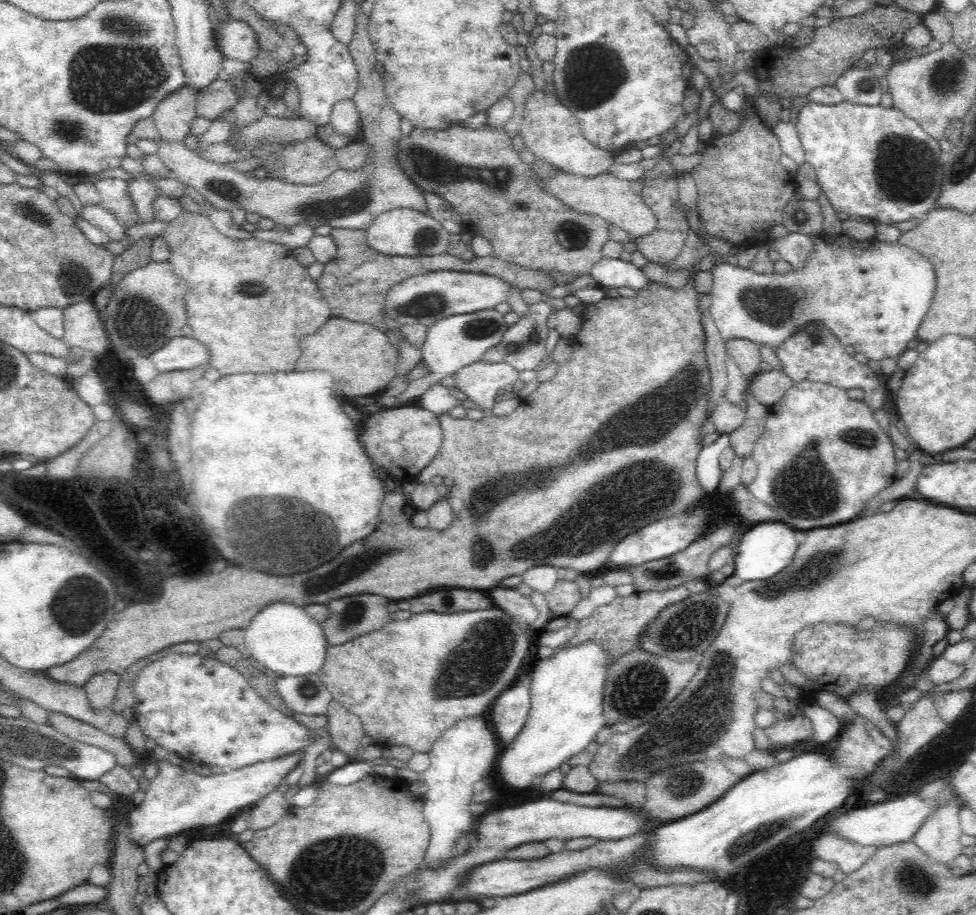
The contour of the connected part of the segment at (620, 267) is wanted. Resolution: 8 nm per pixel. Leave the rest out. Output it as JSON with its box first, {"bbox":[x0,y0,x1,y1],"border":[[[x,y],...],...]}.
{"bbox":[590,257,650,291],"border":[[[602,257],[592,266],[590,275],[601,288],[611,286],[618,289],[620,286],[627,286],[638,291],[650,284],[650,279],[640,267],[619,258]]]}

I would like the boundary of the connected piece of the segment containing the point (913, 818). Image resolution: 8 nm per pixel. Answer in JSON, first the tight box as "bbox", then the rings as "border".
{"bbox":[825,793,938,846],"border":[[[913,793],[873,805],[854,806],[838,818],[826,823],[825,829],[827,832],[835,832],[838,836],[862,846],[890,846],[910,841],[924,819],[938,807],[937,800],[924,800],[921,796]]]}

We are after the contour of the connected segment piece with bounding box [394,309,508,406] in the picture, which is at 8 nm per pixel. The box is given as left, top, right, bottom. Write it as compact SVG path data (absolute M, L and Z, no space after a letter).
M496 309L452 315L431 324L428 332L426 332L426 340L421 346L421 358L429 366L429 374L409 382L406 390L396 396L399 404L394 406L413 403L413 401L429 389L430 385L438 383L445 375L457 376L458 369L480 361L486 350L491 346L496 347L502 340L507 328L508 326L504 322L503 315L496 311Z

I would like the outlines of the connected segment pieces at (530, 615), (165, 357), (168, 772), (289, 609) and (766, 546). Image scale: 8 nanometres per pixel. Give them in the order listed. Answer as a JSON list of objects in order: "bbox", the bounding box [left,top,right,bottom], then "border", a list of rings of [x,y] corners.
[{"bbox":[486,586,538,624],"border":[[[496,586],[486,592],[493,603],[515,619],[526,620],[528,624],[531,624],[538,618],[536,606],[516,589]]]},{"bbox":[147,337,210,373],"border":[[[174,337],[162,348],[150,353],[147,358],[160,373],[186,371],[194,367],[208,367],[210,353],[208,349],[192,337]]]},{"bbox":[127,751,304,847],"border":[[[304,751],[257,762],[239,769],[215,770],[211,775],[198,775],[170,761],[149,756],[158,766],[158,773],[148,780],[144,800],[127,813],[128,837],[132,843],[144,847],[157,838],[175,837],[186,828],[214,826],[224,818],[250,808],[281,783],[281,780],[303,759]]]},{"bbox":[243,601,328,676],"border":[[[276,601],[261,608],[243,629],[247,652],[266,668],[278,674],[304,676],[317,673],[325,663],[328,641],[322,625],[302,609],[286,601]]]},{"bbox":[734,522,800,580],"border":[[[762,522],[752,526],[748,532],[744,532],[740,546],[736,549],[734,560],[735,574],[742,580],[764,580],[774,578],[774,574],[782,572],[786,566],[790,566],[792,557],[797,551],[800,540],[796,540],[798,530],[794,530],[788,524],[782,522]]]}]

